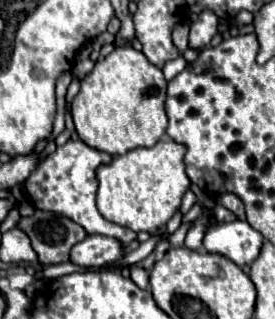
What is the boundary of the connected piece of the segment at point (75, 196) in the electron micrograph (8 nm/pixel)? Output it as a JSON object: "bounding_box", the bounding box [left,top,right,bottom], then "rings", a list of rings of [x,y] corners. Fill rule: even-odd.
{"bounding_box":[25,140,137,244],"rings":[[[69,140],[63,146],[57,146],[57,150],[53,154],[49,154],[43,162],[41,168],[37,168],[37,172],[33,172],[33,176],[29,176],[29,180],[25,180],[25,190],[29,194],[29,200],[35,208],[45,210],[45,212],[55,212],[61,214],[69,220],[73,220],[75,224],[83,226],[87,234],[103,234],[103,236],[117,236],[117,240],[129,244],[137,238],[137,234],[131,228],[119,226],[115,222],[105,220],[95,204],[95,196],[97,196],[97,170],[101,166],[107,166],[113,158],[105,152],[99,150],[91,150],[85,142],[81,140]]]}

